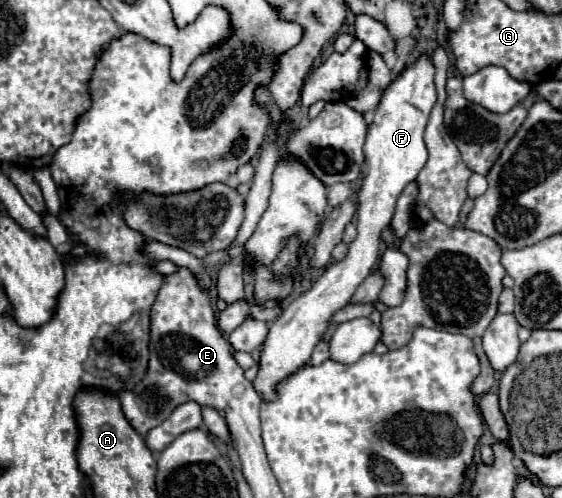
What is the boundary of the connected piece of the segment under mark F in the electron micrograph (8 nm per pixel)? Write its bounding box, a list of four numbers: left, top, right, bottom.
[252,54,436,400]

